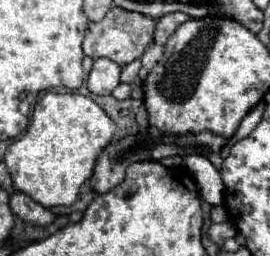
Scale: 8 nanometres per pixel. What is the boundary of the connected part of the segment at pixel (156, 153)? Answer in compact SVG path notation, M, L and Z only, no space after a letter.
M200 131L200 133L184 133L184 135L160 135L160 137L152 137L152 135L144 135L144 133L136 133L136 135L126 135L120 141L110 143L108 147L104 147L104 151L98 155L96 159L96 167L94 173L90 177L90 187L94 193L108 193L112 191L116 185L122 183L124 173L128 169L128 165L136 163L136 161L160 161L164 157L172 157L172 155L202 155L206 159L210 159L210 163L220 169L224 159L222 159L222 149L226 147L228 139L224 135L212 133L212 131Z

